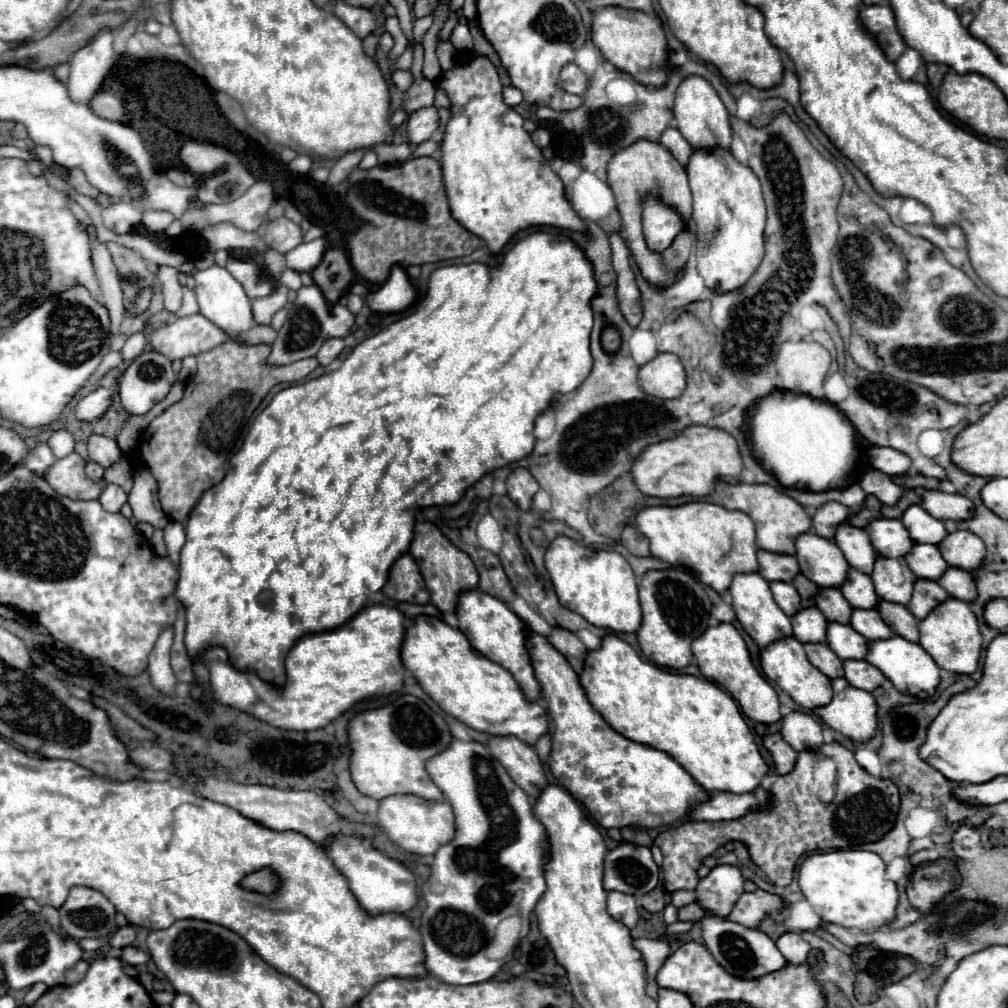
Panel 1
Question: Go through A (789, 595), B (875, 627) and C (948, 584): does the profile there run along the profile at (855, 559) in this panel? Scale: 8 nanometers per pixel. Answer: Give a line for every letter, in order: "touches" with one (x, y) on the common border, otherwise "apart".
A: apart
B: apart
C: apart

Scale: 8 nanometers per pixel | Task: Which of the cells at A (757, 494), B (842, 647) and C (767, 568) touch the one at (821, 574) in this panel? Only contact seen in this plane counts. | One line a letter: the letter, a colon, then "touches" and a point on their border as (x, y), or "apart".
A: touches (795, 540)
B: apart
C: touches (797, 563)

